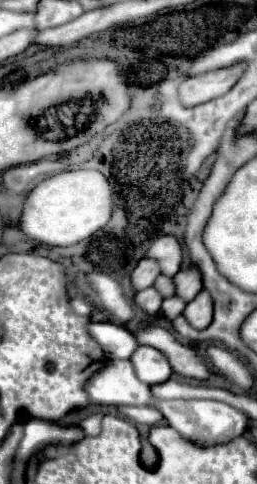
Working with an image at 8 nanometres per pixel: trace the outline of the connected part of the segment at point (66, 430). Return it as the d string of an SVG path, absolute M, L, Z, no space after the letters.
M31 419L25 425L25 435L17 447L17 461L27 463L37 451L47 445L63 445L71 447L77 445L85 437L83 429L77 425L59 425L55 421Z

